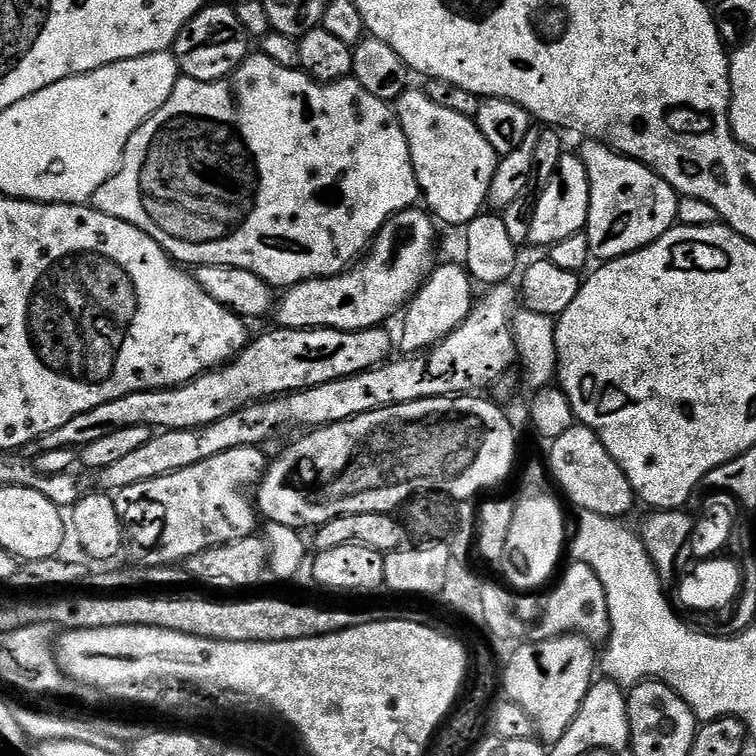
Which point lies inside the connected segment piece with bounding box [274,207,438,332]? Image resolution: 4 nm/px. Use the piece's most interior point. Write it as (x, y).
(397, 263)

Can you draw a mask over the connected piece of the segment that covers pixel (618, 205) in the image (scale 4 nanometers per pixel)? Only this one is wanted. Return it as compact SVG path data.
M585 139L581 144L584 145L578 149L578 155L586 166L586 174L590 178L590 214L586 231L590 250L597 261L617 260L619 256L636 252L639 248L654 243L658 237L672 229L678 220L681 197L657 172L637 160L613 152L611 148L599 144L597 140Z

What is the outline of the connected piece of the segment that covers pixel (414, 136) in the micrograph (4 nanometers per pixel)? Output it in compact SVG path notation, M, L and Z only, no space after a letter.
M423 87L405 88L404 93L394 101L394 107L398 122L402 126L402 134L406 134L406 146L410 146L414 174L418 178L423 203L428 203L427 211L441 225L442 223L468 225L472 219L485 211L488 203L490 182L494 182L494 170L500 164L500 157L497 156L494 146L486 142L486 137L482 135L482 130L478 130L473 117L458 114L447 106L440 106L438 102L434 102L434 98L424 93Z

